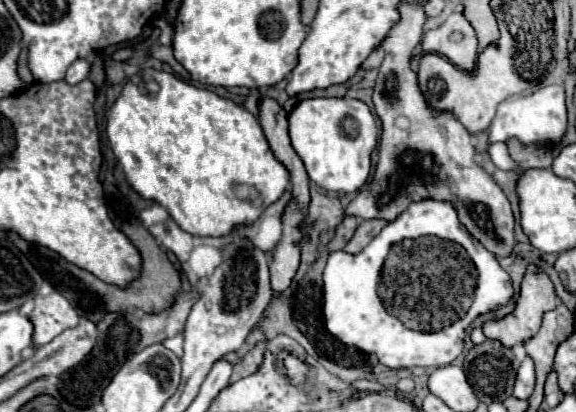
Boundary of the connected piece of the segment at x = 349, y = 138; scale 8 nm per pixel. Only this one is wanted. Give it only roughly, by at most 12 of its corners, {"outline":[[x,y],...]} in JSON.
{"outline":[[303,99],[289,137],[309,179],[353,193],[377,125],[359,99]]}

